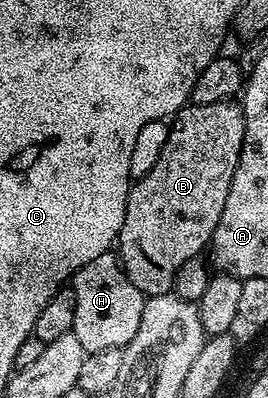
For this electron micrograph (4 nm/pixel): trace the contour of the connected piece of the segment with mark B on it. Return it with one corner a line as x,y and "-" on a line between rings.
232,100
209,104
189,103
176,113
171,124
172,129
152,169
128,189
126,218
118,237
118,255
124,273
145,297
169,295
175,289
176,275
184,263
197,259
200,251
209,247
214,230
222,218
226,194
230,194
230,182
234,182
234,170
238,170
244,145
244,110

